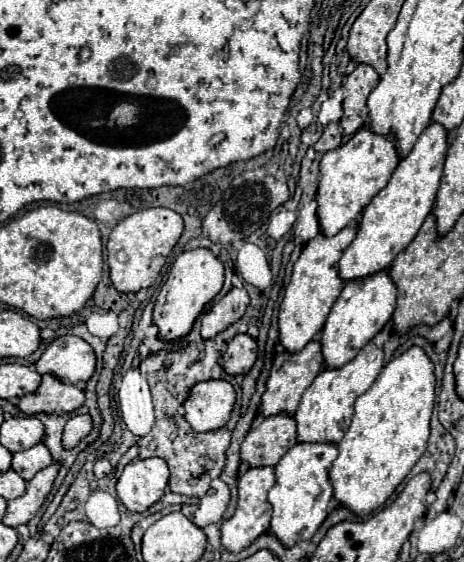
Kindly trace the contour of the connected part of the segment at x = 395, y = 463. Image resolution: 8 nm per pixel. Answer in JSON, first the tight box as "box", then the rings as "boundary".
{"box":[330,347,434,517],"boundary":[[[412,347],[400,357],[394,357],[374,381],[374,385],[356,399],[352,425],[338,443],[338,459],[330,469],[330,481],[334,489],[334,499],[338,505],[352,509],[358,517],[366,517],[378,507],[382,507],[390,495],[396,491],[400,481],[410,473],[416,461],[422,457],[430,433],[430,415],[434,407],[434,367],[420,347]]]}

